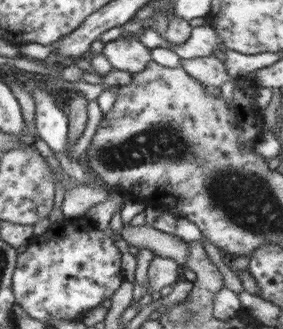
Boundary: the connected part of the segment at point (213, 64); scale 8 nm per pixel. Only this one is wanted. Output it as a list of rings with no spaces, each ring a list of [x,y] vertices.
[[[214,55],[190,60],[182,59],[180,67],[204,87],[220,88],[229,79],[226,66]]]

